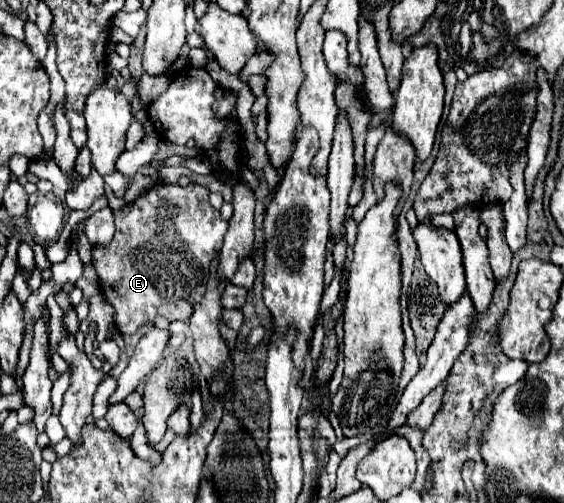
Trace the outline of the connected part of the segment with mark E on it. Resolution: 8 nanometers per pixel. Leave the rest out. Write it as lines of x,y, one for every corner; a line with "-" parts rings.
154,182
144,194
140,194
132,206
124,206
120,210
114,210
114,226
116,226
116,232
114,232
114,238
108,246
94,246
92,248
92,266
100,278
100,292
104,296
104,300
108,304
112,304
114,308
114,324
118,328
120,334
136,334
138,328
142,328
144,324
150,324
152,318
156,314
162,314
166,320
188,320
190,314
192,314
192,306
202,298
202,294
206,292
206,274
208,274
208,266
210,262
214,260
214,256
220,252
222,248
222,238
228,230
228,222
220,216
218,210
214,210
208,202
208,188
196,184
196,182
190,182
188,186
178,186
178,184
164,184
164,182

